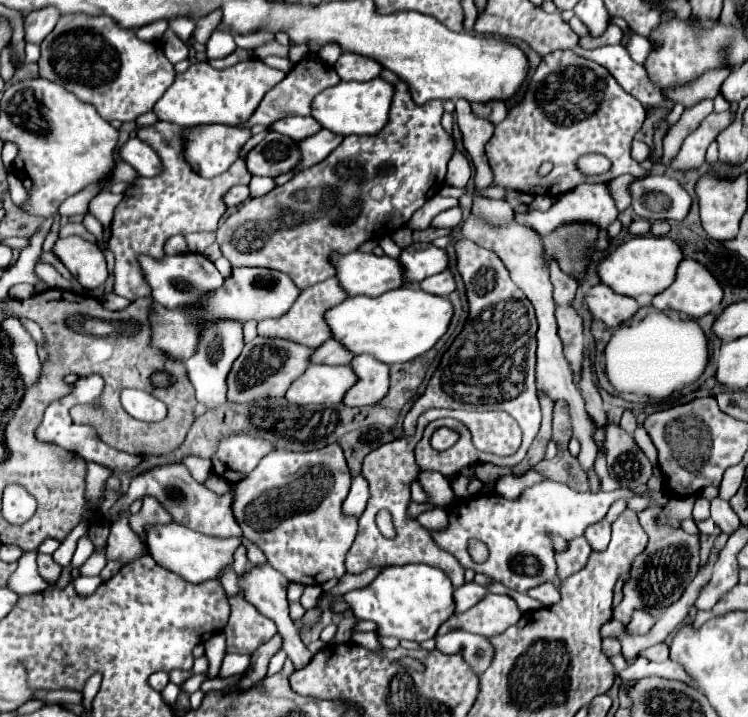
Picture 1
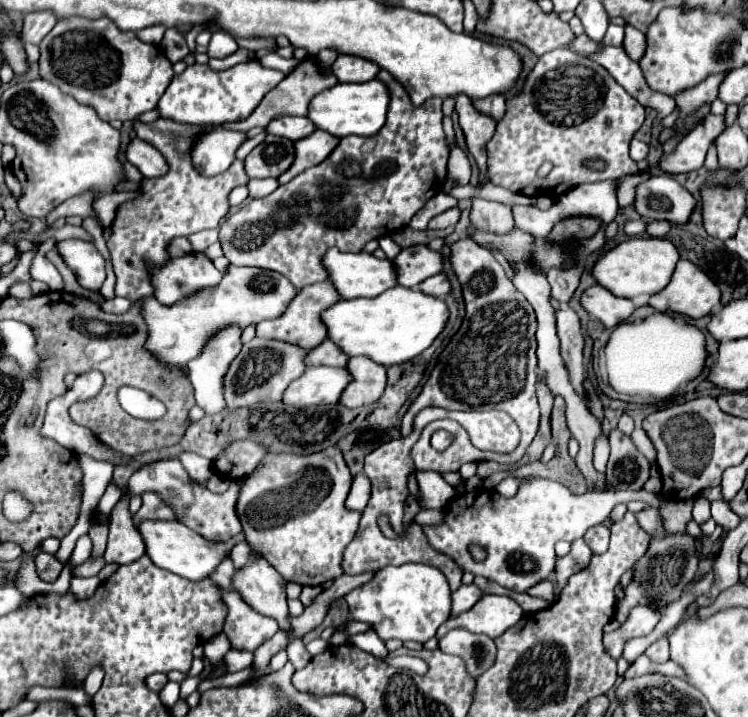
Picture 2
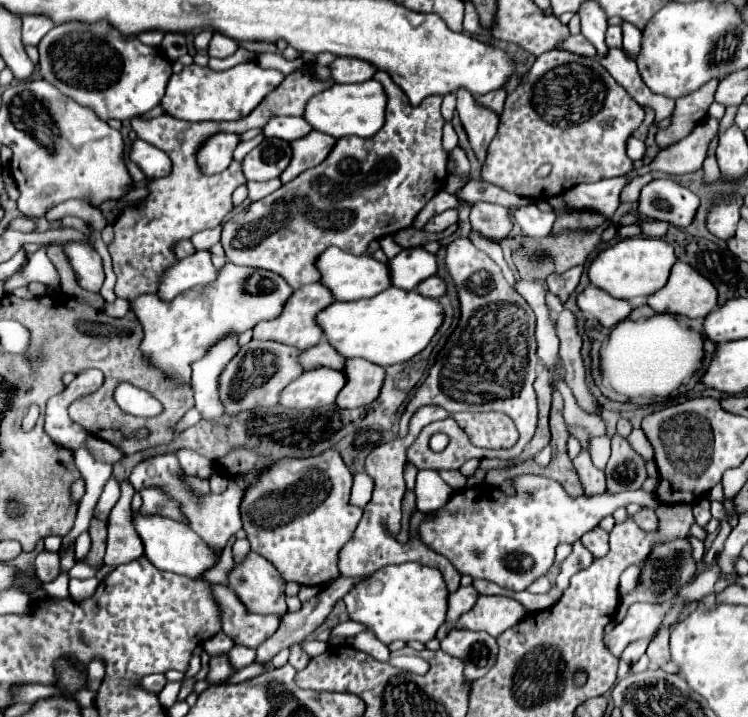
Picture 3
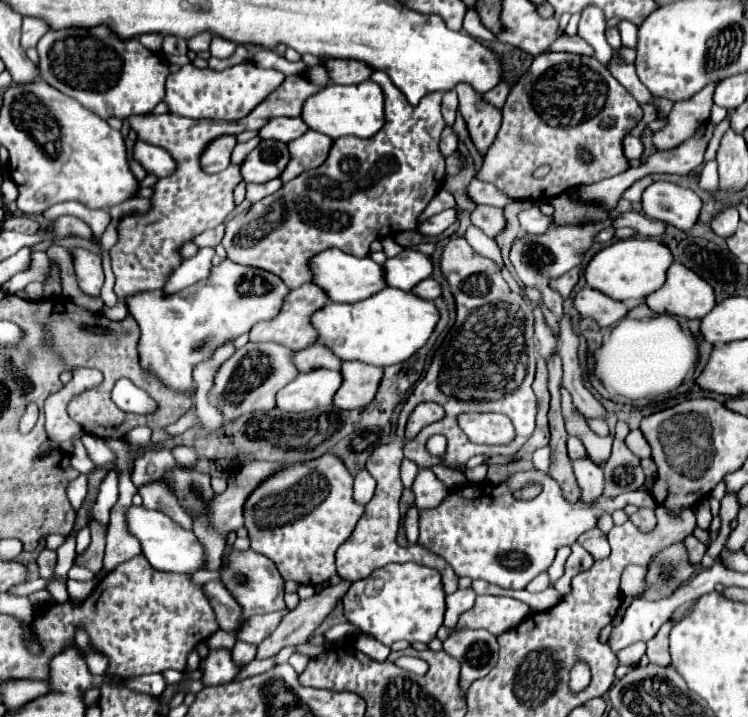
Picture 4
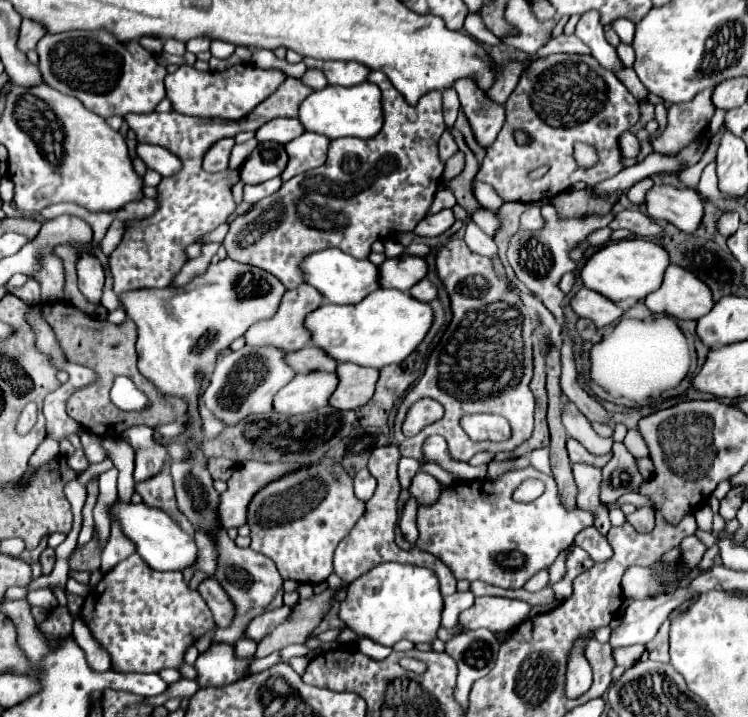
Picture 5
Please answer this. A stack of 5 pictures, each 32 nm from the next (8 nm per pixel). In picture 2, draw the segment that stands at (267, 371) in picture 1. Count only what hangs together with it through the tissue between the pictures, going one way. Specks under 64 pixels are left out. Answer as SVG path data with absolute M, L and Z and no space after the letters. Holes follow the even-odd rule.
M254 338L252 342L244 344L242 352L234 358L230 364L226 376L224 376L224 398L228 408L240 408L240 406L254 406L256 402L278 402L288 388L292 380L296 380L300 374L304 374L306 364L304 356L308 354L306 348L300 348L296 344L280 342L280 340L264 340Z

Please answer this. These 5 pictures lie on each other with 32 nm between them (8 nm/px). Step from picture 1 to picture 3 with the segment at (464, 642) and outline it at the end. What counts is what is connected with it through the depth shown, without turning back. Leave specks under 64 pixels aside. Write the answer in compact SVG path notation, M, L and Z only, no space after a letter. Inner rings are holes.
M450 630L448 636L440 642L440 648L464 662L464 674L468 680L484 676L492 664L496 664L498 644L486 632Z

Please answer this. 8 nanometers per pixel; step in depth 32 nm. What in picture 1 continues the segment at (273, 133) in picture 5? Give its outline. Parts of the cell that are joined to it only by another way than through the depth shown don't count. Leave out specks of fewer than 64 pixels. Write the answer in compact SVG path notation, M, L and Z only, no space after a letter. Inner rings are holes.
M288 116L288 118L282 118L276 124L272 124L272 130L286 134L294 140L304 140L304 138L316 134L320 130L320 124L316 124L316 120L312 120L312 116L308 116L308 118Z

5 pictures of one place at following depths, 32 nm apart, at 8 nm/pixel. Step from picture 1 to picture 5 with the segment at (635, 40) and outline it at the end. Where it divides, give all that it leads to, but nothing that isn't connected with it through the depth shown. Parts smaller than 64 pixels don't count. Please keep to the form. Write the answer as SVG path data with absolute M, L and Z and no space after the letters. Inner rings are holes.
M618 18L618 20L612 24L612 28L618 32L618 36L620 36L620 40L622 40L624 44L632 44L634 32L636 32L634 22L630 22L630 20L626 20L626 18Z

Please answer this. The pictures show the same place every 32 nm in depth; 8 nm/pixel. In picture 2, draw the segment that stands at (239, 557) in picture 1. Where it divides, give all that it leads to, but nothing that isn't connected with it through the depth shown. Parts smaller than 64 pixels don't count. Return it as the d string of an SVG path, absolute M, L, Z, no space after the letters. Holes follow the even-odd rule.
M236 546L232 550L232 562L236 570L244 568L248 564L248 558L250 558L250 546Z

